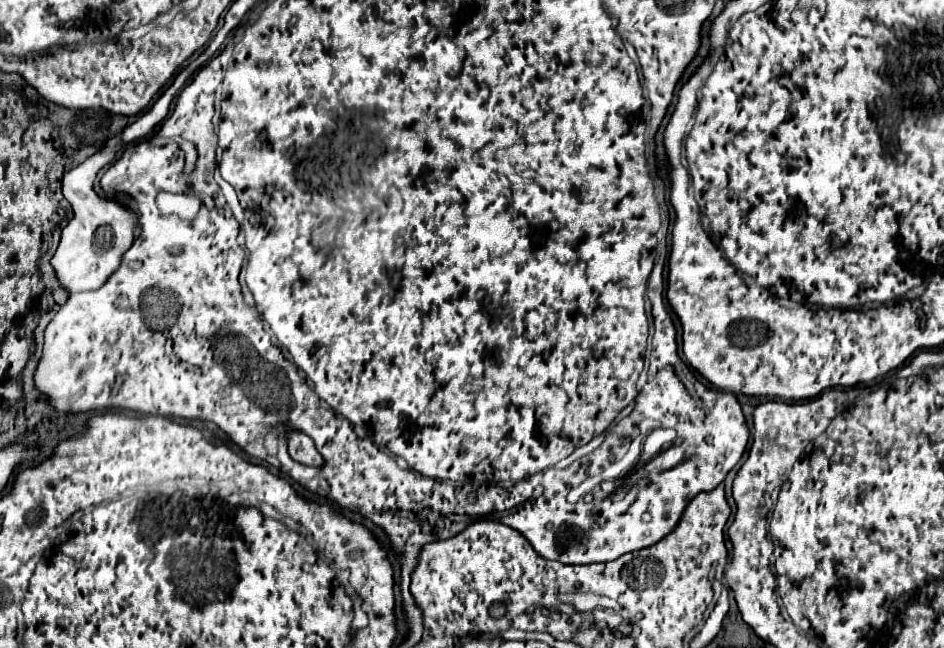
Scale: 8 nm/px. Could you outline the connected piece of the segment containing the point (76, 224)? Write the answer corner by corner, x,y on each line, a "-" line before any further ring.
186,65
176,75
174,83
164,91
164,95
152,105
150,111
146,111
132,125
128,125
122,131
122,135
112,137
98,153
94,153
84,163
80,163
78,167
74,167
72,171
68,171
64,175
62,193
70,201
70,205
74,209
74,217
62,229
58,249
56,249
54,257
52,257
52,267
54,267
56,277
62,283
62,287
68,289
70,293
72,291
88,291
88,289
102,287
104,279
108,279
108,275
112,271
116,271
116,267
120,265
122,255
130,249
130,245
134,241
134,229
138,227
138,217
136,217
134,211
122,207
114,197
100,197
94,191
96,175
100,173
102,167
110,165
112,159
116,159
116,153
118,153
118,149
122,149
122,145
128,145
132,141
138,141
138,139
144,139
144,137
152,135
154,127
158,123
162,123
164,117
168,115
168,109
170,109
170,103
172,103
174,95
186,85
188,79
190,79
190,65

